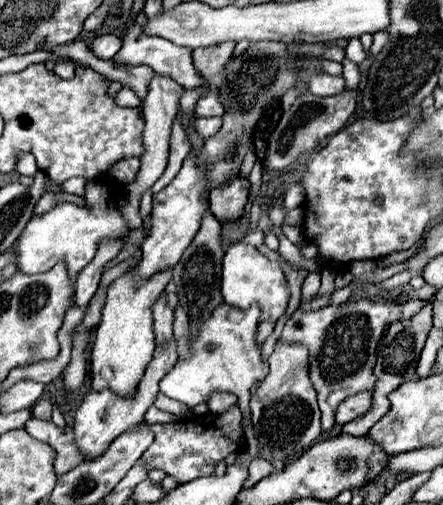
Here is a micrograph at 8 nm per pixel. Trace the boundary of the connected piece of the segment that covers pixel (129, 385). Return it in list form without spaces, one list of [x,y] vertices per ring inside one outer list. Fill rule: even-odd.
[[[163,270],[149,280],[139,280],[135,278],[133,272],[125,272],[107,288],[103,318],[101,324],[97,326],[95,342],[91,350],[93,390],[111,388],[119,396],[133,394],[133,388],[137,388],[137,382],[141,380],[155,350],[151,306],[165,292],[169,280],[171,280],[171,270]]]

